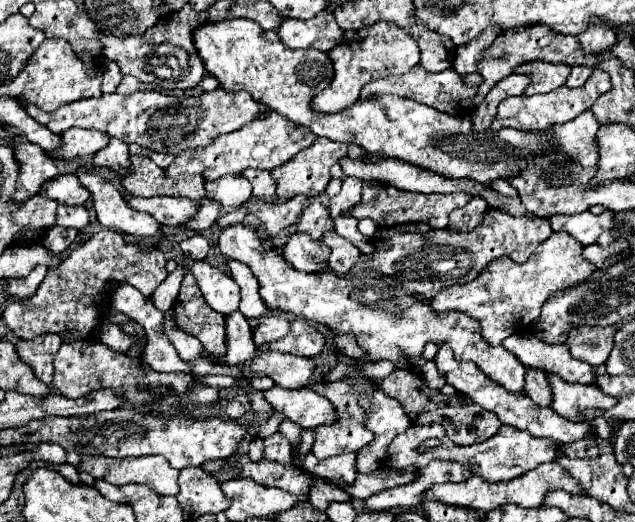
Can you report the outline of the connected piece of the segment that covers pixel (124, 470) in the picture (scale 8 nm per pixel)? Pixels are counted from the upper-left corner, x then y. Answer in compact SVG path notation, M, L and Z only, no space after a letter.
M80 456L80 470L106 480L116 486L130 482L154 486L162 496L178 494L178 470L174 470L164 456L142 458L106 458L106 456Z

